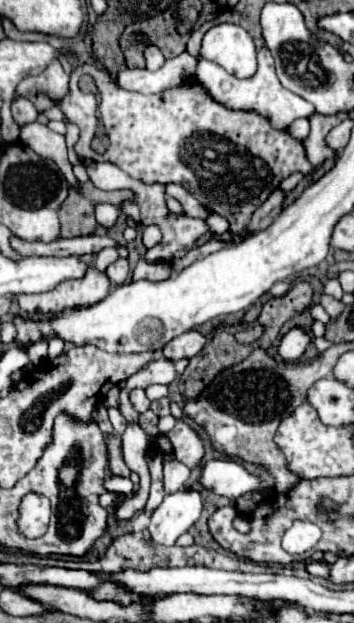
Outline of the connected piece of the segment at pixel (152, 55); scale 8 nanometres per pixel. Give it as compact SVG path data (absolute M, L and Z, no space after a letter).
M146 45L144 49L144 59L146 59L146 69L154 71L154 65L162 65L164 63L164 55L160 53L158 47L154 45Z

